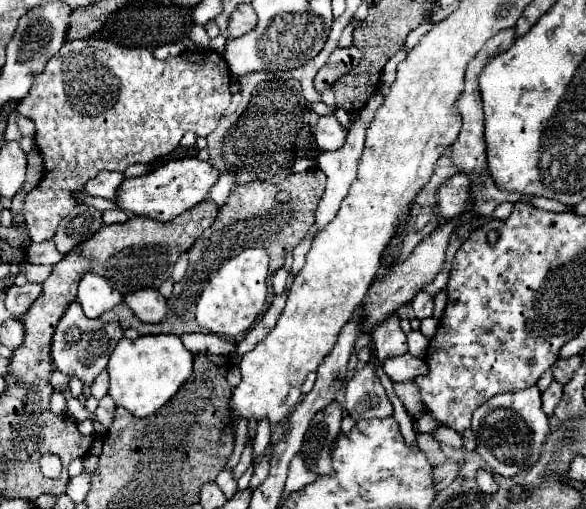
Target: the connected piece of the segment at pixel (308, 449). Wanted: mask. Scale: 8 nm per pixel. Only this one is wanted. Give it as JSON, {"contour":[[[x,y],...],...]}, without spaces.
{"contour":[[[332,401],[314,415],[310,429],[306,433],[306,443],[302,445],[302,451],[306,455],[304,461],[310,471],[318,475],[334,475],[328,449],[340,433],[340,421],[342,421],[342,407],[338,401]]]}

